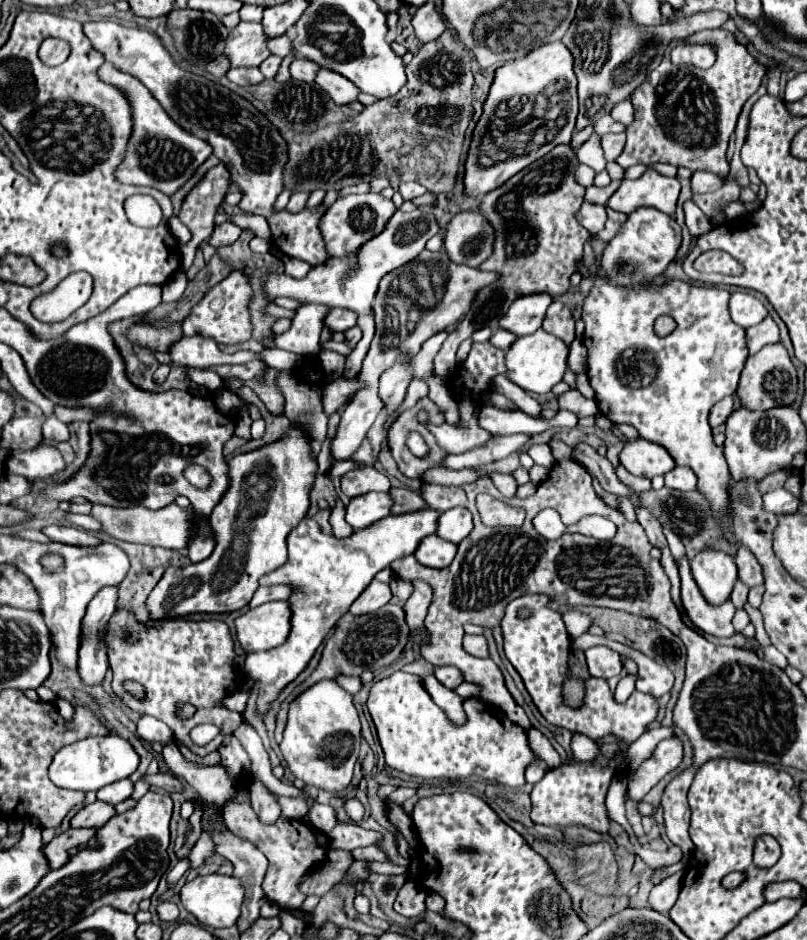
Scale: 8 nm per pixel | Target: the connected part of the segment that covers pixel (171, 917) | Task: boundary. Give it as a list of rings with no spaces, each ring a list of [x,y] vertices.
[[[161,902],[157,906],[157,916],[163,922],[175,922],[179,918],[179,908],[173,902]]]

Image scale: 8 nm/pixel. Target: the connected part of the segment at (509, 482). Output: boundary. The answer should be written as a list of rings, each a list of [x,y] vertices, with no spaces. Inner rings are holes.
[[[493,472],[493,474],[491,474],[491,480],[493,480],[493,484],[497,486],[497,490],[499,490],[503,496],[507,496],[507,498],[515,496],[515,492],[517,492],[517,482],[515,482],[515,478],[513,478],[511,474]]]

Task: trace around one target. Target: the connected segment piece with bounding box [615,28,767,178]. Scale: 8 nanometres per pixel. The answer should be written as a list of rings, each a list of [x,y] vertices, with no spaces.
[[[717,28],[717,30],[701,30],[693,36],[689,36],[687,44],[711,44],[717,48],[717,58],[713,62],[713,68],[699,70],[699,68],[675,68],[671,64],[670,52],[676,45],[668,45],[663,54],[661,64],[647,76],[647,80],[633,92],[631,102],[635,108],[635,120],[631,126],[627,126],[627,144],[621,152],[621,156],[615,160],[621,168],[629,168],[635,164],[673,164],[673,166],[685,166],[689,170],[707,170],[721,178],[729,174],[729,162],[727,162],[727,146],[729,138],[735,132],[737,118],[741,114],[743,104],[747,98],[759,90],[759,84],[767,72],[763,64],[757,64],[757,60],[747,52],[743,44],[737,44],[735,38]]]

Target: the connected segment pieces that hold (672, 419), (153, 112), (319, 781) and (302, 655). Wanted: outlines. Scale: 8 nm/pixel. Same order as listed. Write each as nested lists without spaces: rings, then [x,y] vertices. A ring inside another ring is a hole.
[[[673,278],[673,280],[665,282],[665,284],[659,284],[659,286],[647,286],[647,288],[643,288],[643,290],[641,290],[641,286],[617,286],[617,284],[597,282],[597,284],[591,288],[591,292],[587,294],[587,298],[583,300],[581,320],[585,322],[583,344],[585,344],[585,348],[589,350],[589,370],[587,370],[587,376],[589,376],[591,388],[595,390],[595,400],[597,400],[597,406],[599,406],[601,414],[605,414],[613,424],[631,424],[631,426],[635,426],[635,428],[639,430],[641,438],[647,438],[647,440],[651,440],[651,442],[657,442],[657,444],[665,446],[665,448],[671,452],[671,456],[675,458],[677,464],[687,464],[689,468],[693,468],[695,476],[699,478],[697,490],[701,490],[701,492],[707,496],[707,500],[709,500],[709,504],[711,504],[715,516],[717,516],[719,520],[723,520],[723,530],[727,532],[727,538],[733,540],[735,536],[733,536],[733,532],[731,532],[733,528],[731,528],[731,514],[729,514],[729,496],[727,496],[727,490],[725,490],[725,488],[727,488],[727,480],[731,478],[731,474],[729,474],[729,470],[727,470],[727,462],[725,462],[725,456],[723,456],[723,448],[713,444],[711,426],[709,426],[709,422],[707,422],[709,410],[711,410],[721,398],[735,394],[737,382],[739,382],[739,374],[741,374],[743,364],[745,364],[745,360],[747,360],[747,356],[749,356],[749,350],[747,350],[747,344],[745,344],[745,330],[743,330],[741,326],[737,326],[737,324],[731,320],[731,316],[729,316],[729,296],[731,296],[731,294],[729,294],[727,290],[695,286],[695,284],[691,284],[691,282],[683,282],[683,280],[677,280],[677,278]],[[661,314],[667,314],[667,316],[671,316],[671,318],[677,322],[677,328],[675,328],[669,336],[665,336],[665,338],[659,338],[659,336],[653,332],[653,322],[655,322],[655,318],[661,316]]]
[[[105,62],[99,68],[99,78],[103,78],[109,84],[115,84],[127,94],[127,98],[131,100],[131,110],[135,120],[127,156],[117,172],[119,180],[135,186],[151,186],[167,196],[173,196],[195,174],[195,170],[211,156],[213,148],[195,134],[179,128],[179,124],[175,124],[167,116],[163,106],[151,96],[151,92],[147,92],[147,88],[139,80],[131,78],[131,74],[123,74],[117,68],[113,68],[111,62]]]
[[[323,680],[291,702],[287,728],[279,748],[295,778],[303,780],[307,786],[341,792],[351,784],[353,766],[359,758],[359,744],[361,720],[353,706],[353,696],[335,680]]]
[[[431,508],[403,516],[387,516],[371,524],[369,528],[353,532],[347,538],[327,536],[321,532],[319,524],[313,518],[305,518],[297,524],[293,532],[289,532],[289,562],[259,580],[261,586],[291,586],[293,592],[287,600],[291,604],[289,638],[285,644],[273,650],[251,652],[245,660],[245,672],[257,682],[257,712],[261,718],[267,714],[271,702],[277,700],[281,690],[305,670],[327,632],[349,610],[349,604],[357,600],[359,594],[369,586],[373,576],[379,570],[391,566],[393,560],[413,554],[425,536],[435,534],[437,518],[439,512]]]

